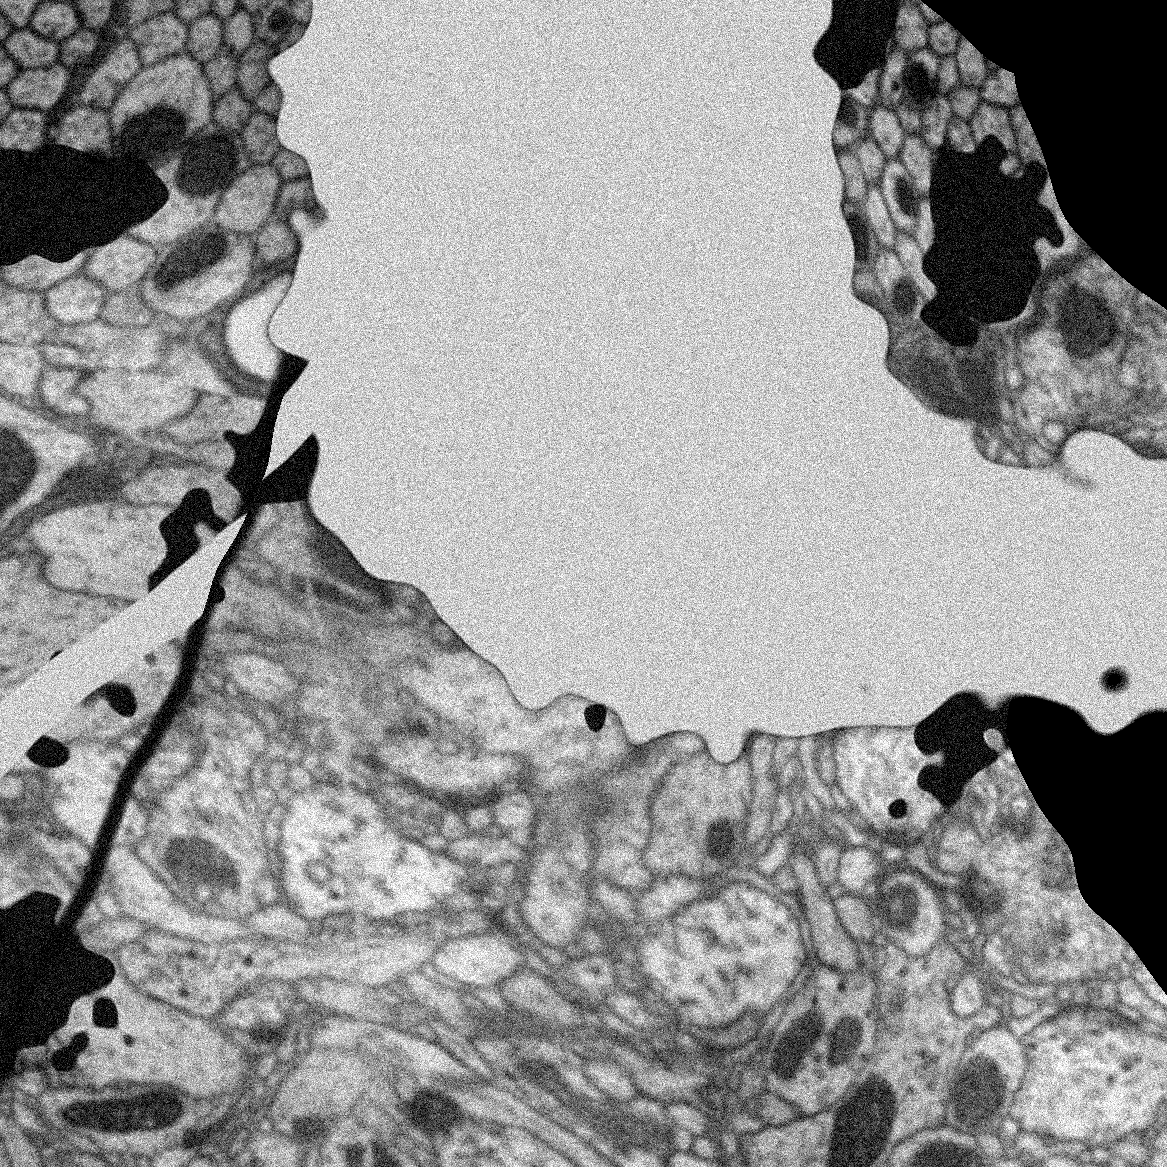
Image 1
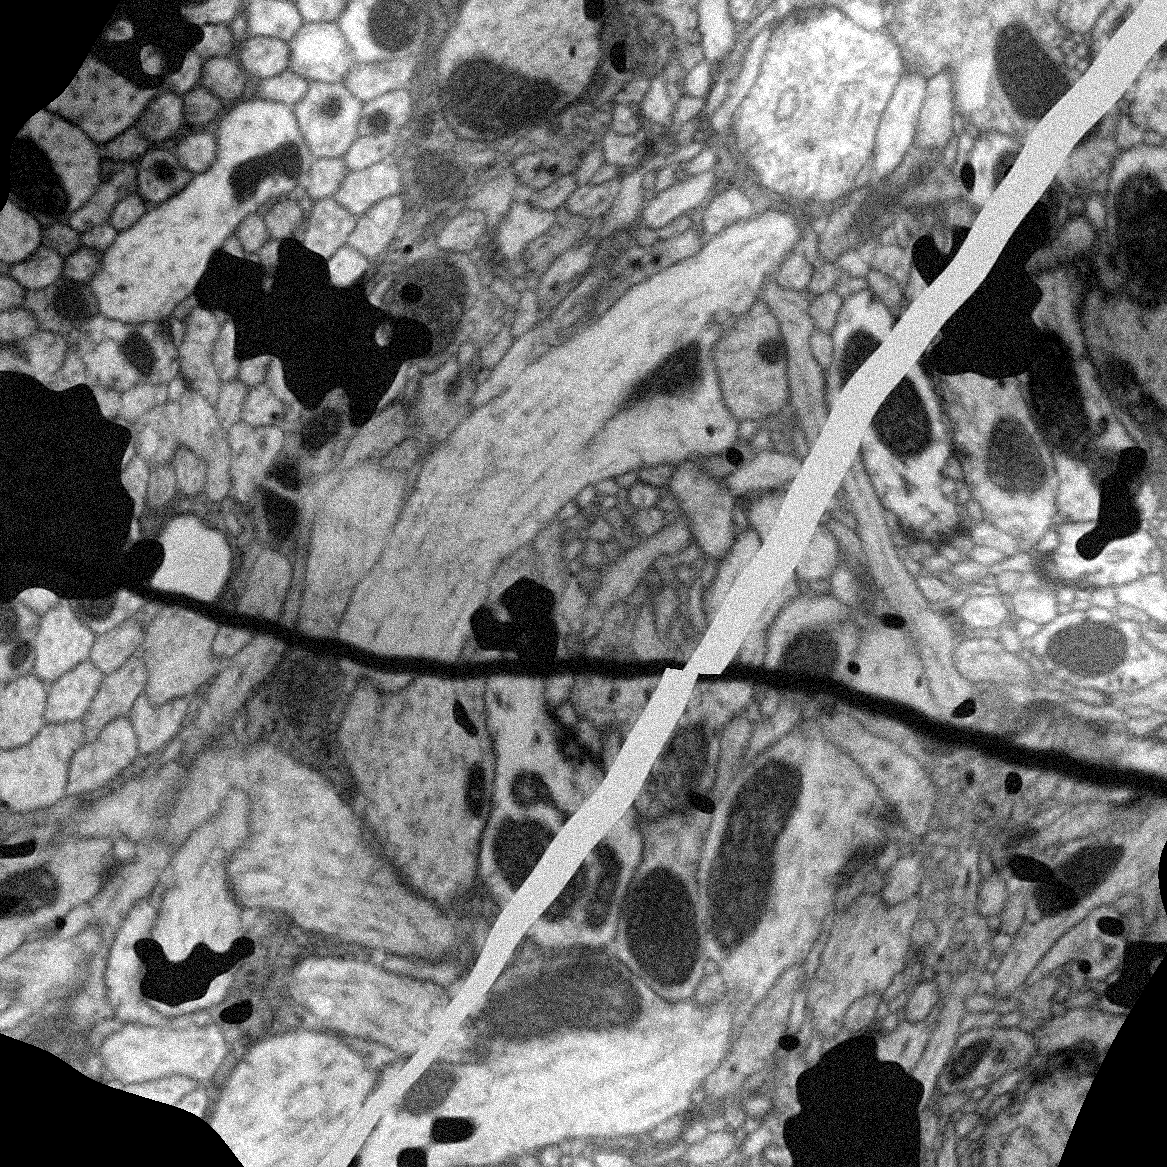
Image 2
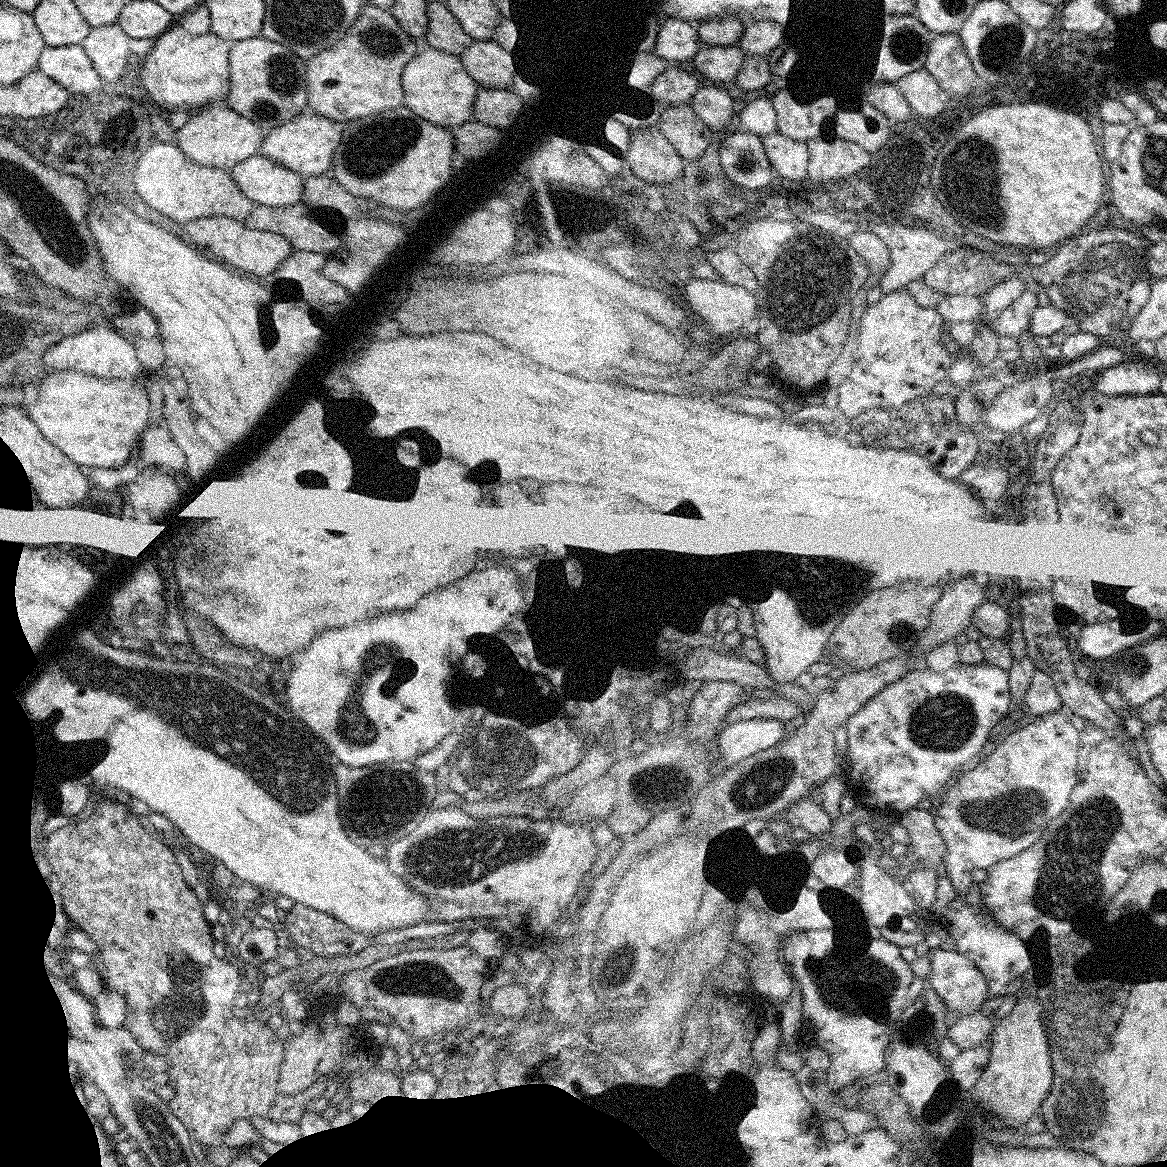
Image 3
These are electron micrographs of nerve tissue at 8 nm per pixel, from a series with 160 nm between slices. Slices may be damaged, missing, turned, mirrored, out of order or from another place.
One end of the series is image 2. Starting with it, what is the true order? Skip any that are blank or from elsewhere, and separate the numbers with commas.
2, 3, 1

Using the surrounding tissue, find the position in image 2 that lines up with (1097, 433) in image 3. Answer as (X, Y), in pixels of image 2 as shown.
(767, 107)

